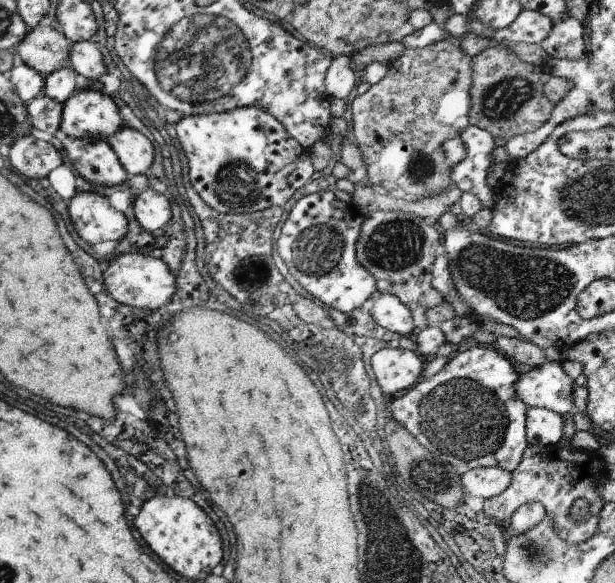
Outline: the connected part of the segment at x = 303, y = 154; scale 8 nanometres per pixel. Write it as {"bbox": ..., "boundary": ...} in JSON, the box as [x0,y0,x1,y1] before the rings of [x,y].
{"bbox":[174,107,315,212],"boundary":[[[239,107],[224,113],[191,115],[174,124],[177,140],[183,148],[189,165],[189,178],[196,193],[211,208],[219,212],[257,212],[269,206],[283,206],[315,172],[310,151],[303,148],[272,114],[259,107]]]}

